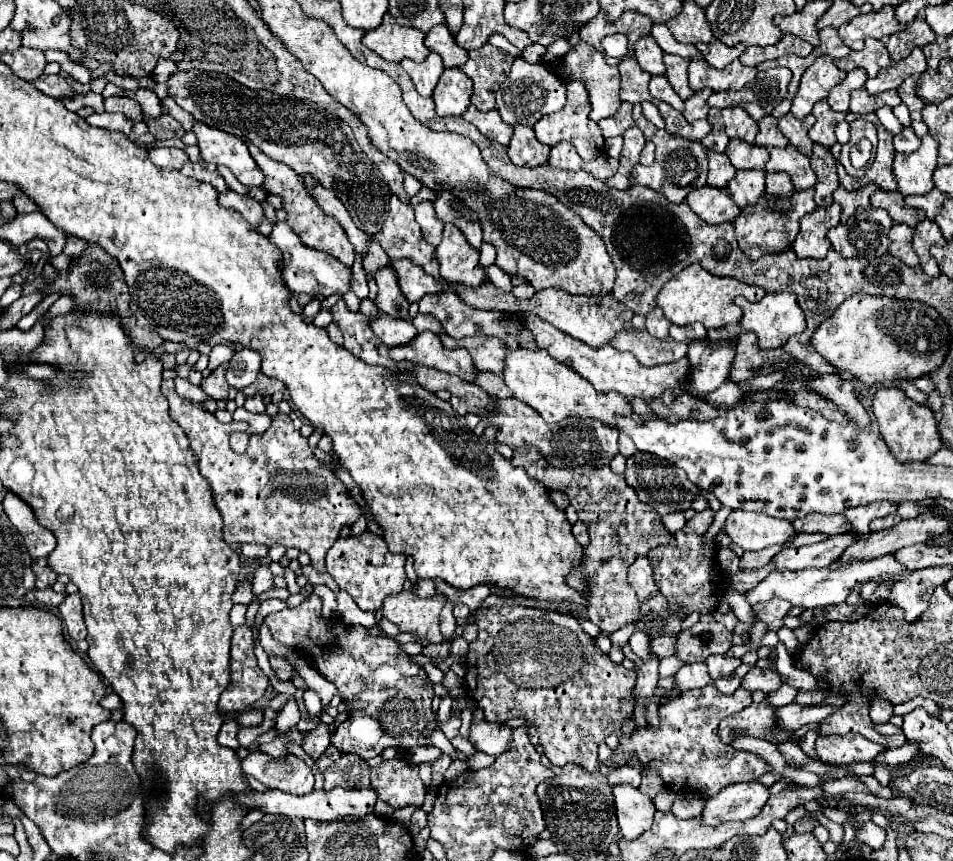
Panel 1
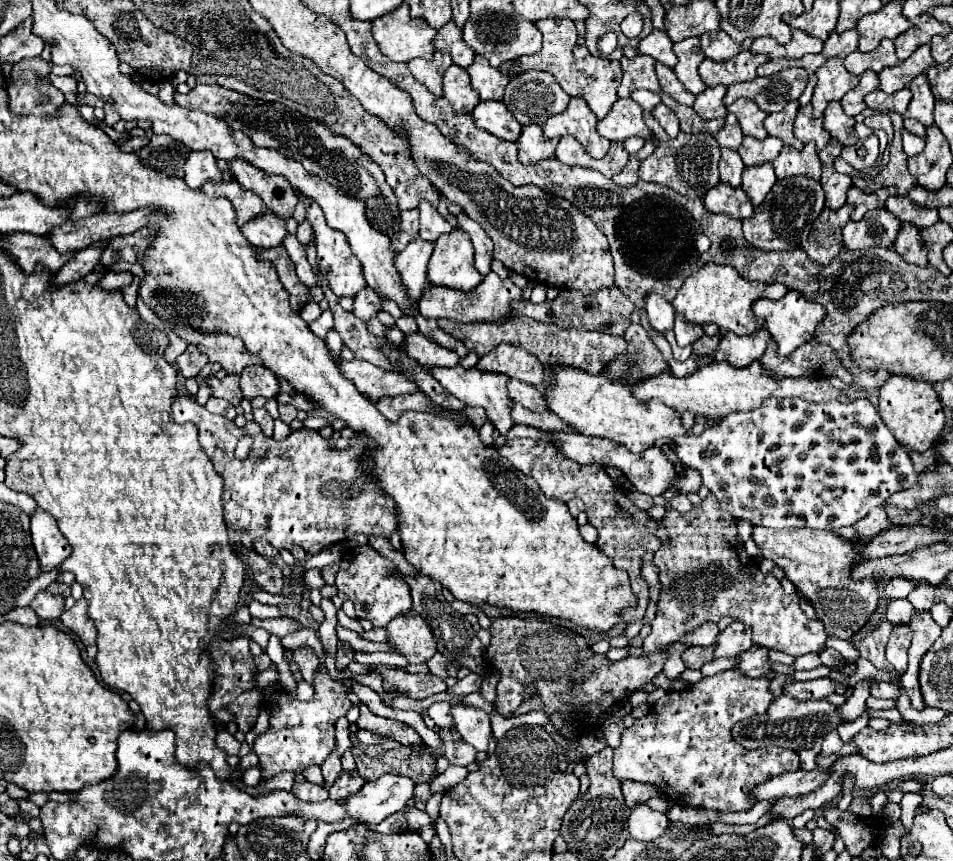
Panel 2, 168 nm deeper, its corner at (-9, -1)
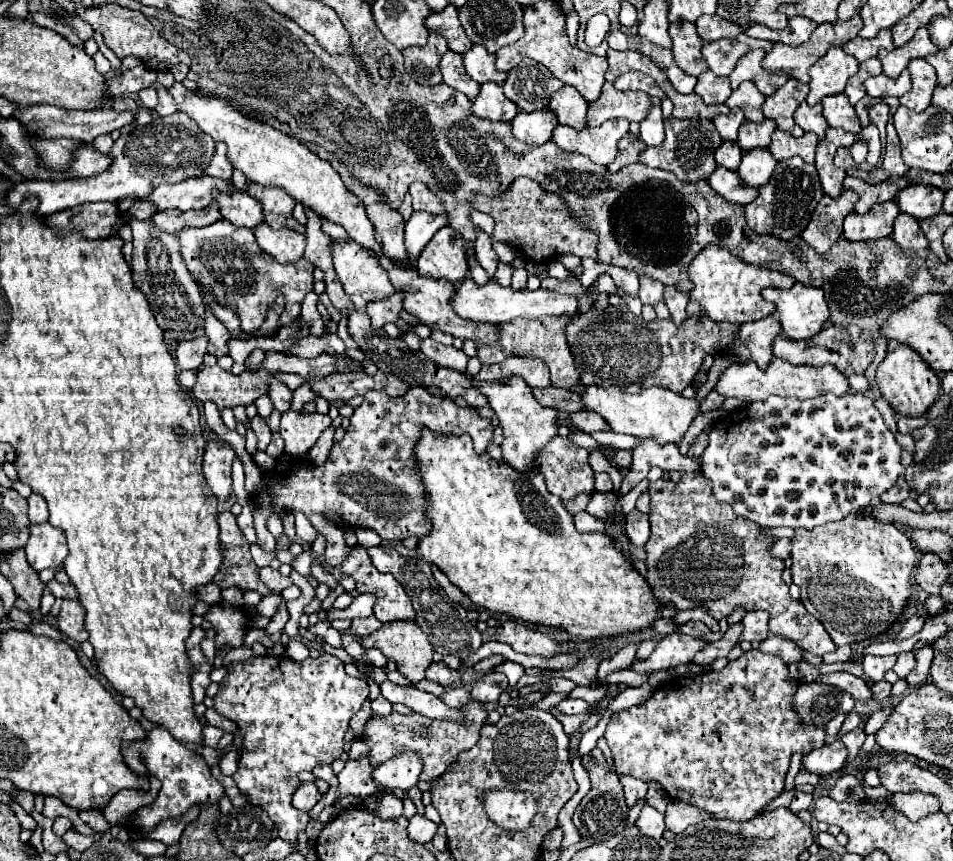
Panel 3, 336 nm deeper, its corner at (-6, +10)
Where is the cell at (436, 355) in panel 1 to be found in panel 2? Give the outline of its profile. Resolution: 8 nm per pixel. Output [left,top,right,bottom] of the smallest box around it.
[426,366,512,436]

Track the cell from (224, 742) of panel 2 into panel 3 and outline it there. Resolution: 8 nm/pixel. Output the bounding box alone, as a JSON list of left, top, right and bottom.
[203,725,223,747]

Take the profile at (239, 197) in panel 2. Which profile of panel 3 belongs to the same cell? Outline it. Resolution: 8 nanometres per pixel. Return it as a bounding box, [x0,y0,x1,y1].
[215,187,263,229]

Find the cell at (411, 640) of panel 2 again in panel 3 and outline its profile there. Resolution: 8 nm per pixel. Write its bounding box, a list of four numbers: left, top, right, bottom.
[361,625,433,683]

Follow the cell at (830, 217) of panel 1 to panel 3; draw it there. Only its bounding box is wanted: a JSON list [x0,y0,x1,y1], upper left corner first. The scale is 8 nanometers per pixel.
[801,191,859,253]

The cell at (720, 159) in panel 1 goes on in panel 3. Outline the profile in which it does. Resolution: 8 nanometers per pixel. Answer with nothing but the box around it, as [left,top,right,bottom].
[715,141,743,171]

